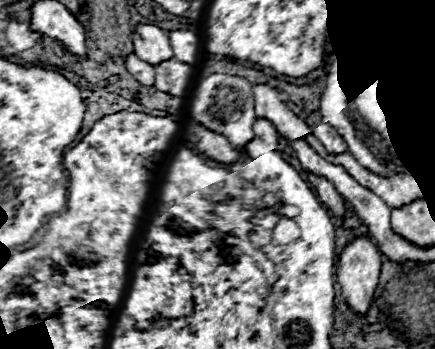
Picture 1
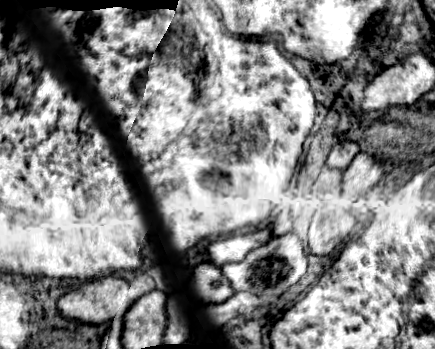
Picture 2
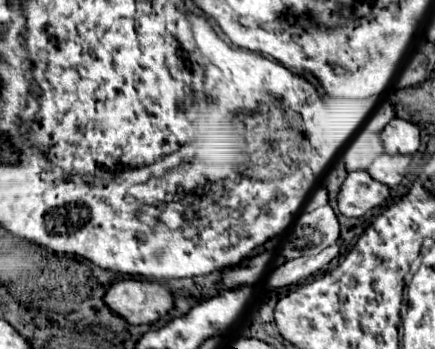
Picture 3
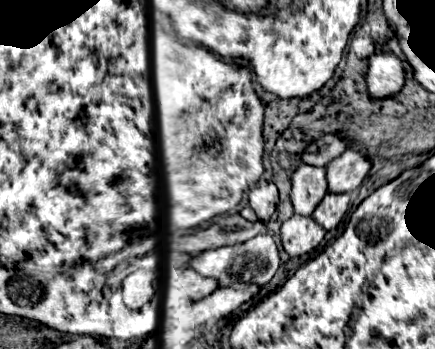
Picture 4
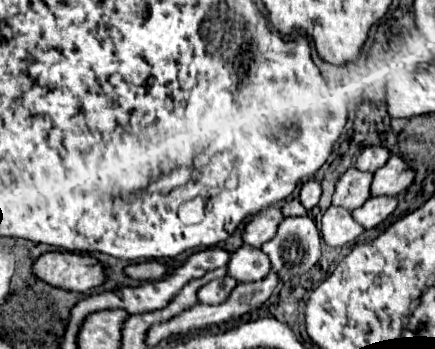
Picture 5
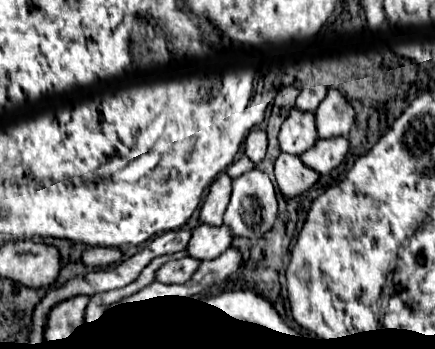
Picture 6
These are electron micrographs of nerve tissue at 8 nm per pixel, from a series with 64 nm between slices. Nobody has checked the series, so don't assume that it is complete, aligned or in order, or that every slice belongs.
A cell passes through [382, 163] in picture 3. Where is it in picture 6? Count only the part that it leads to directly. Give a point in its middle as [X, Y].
[321, 160]

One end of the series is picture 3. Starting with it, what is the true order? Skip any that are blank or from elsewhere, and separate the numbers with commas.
3, 4, 1, 2, 5, 6

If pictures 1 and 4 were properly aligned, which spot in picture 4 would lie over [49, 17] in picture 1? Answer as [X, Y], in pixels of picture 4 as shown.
[381, 78]

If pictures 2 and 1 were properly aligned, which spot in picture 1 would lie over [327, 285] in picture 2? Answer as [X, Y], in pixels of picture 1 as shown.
[233, 47]

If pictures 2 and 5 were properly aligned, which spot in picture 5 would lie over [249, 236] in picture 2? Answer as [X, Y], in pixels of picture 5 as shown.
[276, 212]

